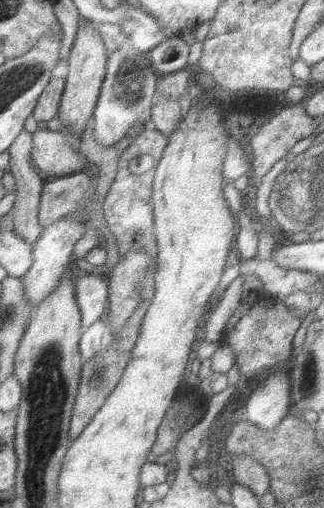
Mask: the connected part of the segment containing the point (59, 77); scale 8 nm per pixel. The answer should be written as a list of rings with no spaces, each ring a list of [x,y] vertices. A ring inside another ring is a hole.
[[[60,66],[50,82],[50,88],[44,92],[44,96],[40,98],[40,106],[36,106],[34,110],[34,120],[36,122],[50,122],[50,120],[58,120],[60,116],[60,104],[66,92],[66,80],[68,80],[68,66]]]

